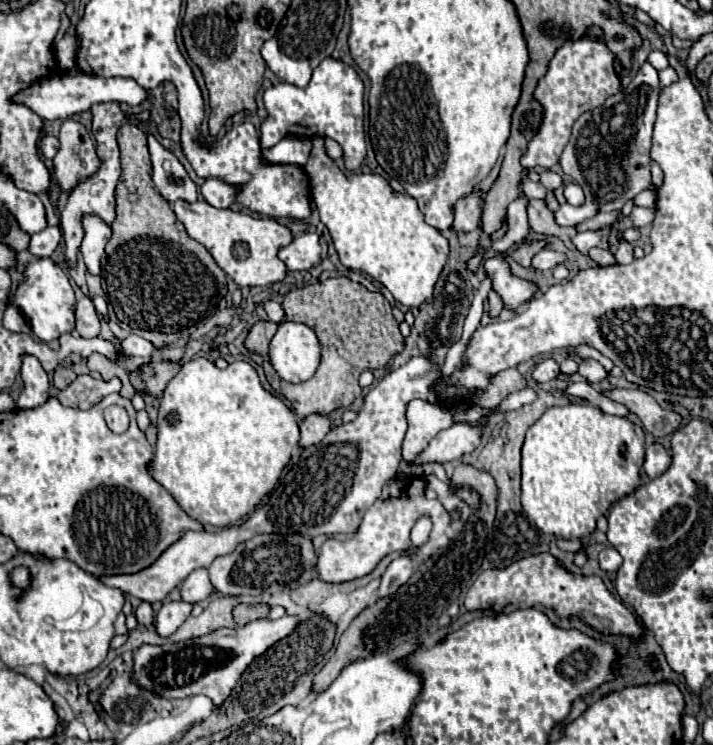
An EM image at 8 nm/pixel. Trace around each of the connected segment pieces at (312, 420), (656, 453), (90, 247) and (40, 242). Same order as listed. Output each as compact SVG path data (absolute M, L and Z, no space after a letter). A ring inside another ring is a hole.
M310 414L308 418L304 418L300 422L300 448L308 448L314 444L320 444L322 438L328 434L330 430L330 420L328 416L320 416L320 414Z
M654 442L652 446L646 448L644 470L650 478L658 478L660 474L664 474L668 470L668 466L670 466L670 454L660 442Z
M86 218L84 222L84 240L82 240L82 256L84 256L84 262L86 262L86 268L88 272L93 275L100 275L101 259L105 255L106 242L110 240L110 226L104 224L100 218Z
M58 226L44 228L42 232L30 236L28 250L30 250L30 254L34 254L38 258L44 258L44 256L50 256L56 250L58 242L60 242L60 230L58 230Z

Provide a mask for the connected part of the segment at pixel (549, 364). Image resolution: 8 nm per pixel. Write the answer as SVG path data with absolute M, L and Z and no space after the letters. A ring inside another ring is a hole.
M544 360L544 362L536 364L536 368L534 368L534 372L532 372L532 378L534 378L536 384L544 384L544 382L556 378L558 372L560 372L560 370L558 370L558 364L556 364L554 360Z

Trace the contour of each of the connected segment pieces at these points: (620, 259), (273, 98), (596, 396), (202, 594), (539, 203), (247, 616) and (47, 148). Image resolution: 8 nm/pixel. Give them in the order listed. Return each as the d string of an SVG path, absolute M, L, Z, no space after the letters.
M618 232L618 240L620 240L620 244L618 244L618 250L614 254L616 262L618 264L630 264L634 260L634 256L632 256L632 244L622 238L622 232Z
M326 58L314 70L312 80L306 88L298 88L288 82L280 82L276 86L266 88L264 92L264 106L266 106L266 120L260 126L260 144L262 148L272 148L284 136L328 136L334 138L344 150L344 166L346 170L358 170L366 158L366 144L364 144L364 84L358 78L356 70L342 60Z
M570 382L564 392L570 394L570 396L576 396L576 398L582 398L582 400L590 402L592 406L598 406L606 414L616 414L616 416L626 416L628 414L628 410L622 404L610 400L606 394L600 394L588 382Z
M204 568L194 570L194 572L180 584L180 598L182 598L184 602L190 602L190 604L196 604L196 602L206 600L212 592L214 592L214 588L212 588L210 578L208 578L208 572L206 572Z
M530 200L528 204L528 220L530 220L530 228L534 232L546 234L546 236L556 236L560 238L570 250L576 250L572 238L576 236L576 228L562 228L554 222L554 214L546 208L544 200Z
M238 604L234 608L234 620L238 626L244 626L252 620L268 618L268 606L266 604Z
M50 134L42 136L42 140L40 140L40 148L42 148L44 156L52 160L52 158L56 156L56 152L58 152L58 138L56 138L56 136L50 136Z

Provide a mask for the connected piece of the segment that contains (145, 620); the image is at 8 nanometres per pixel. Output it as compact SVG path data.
M142 602L140 606L138 606L138 610L136 610L136 620L138 620L138 624L142 624L142 626L152 626L152 622L154 622L154 610L152 610L152 606L148 604L148 602Z

